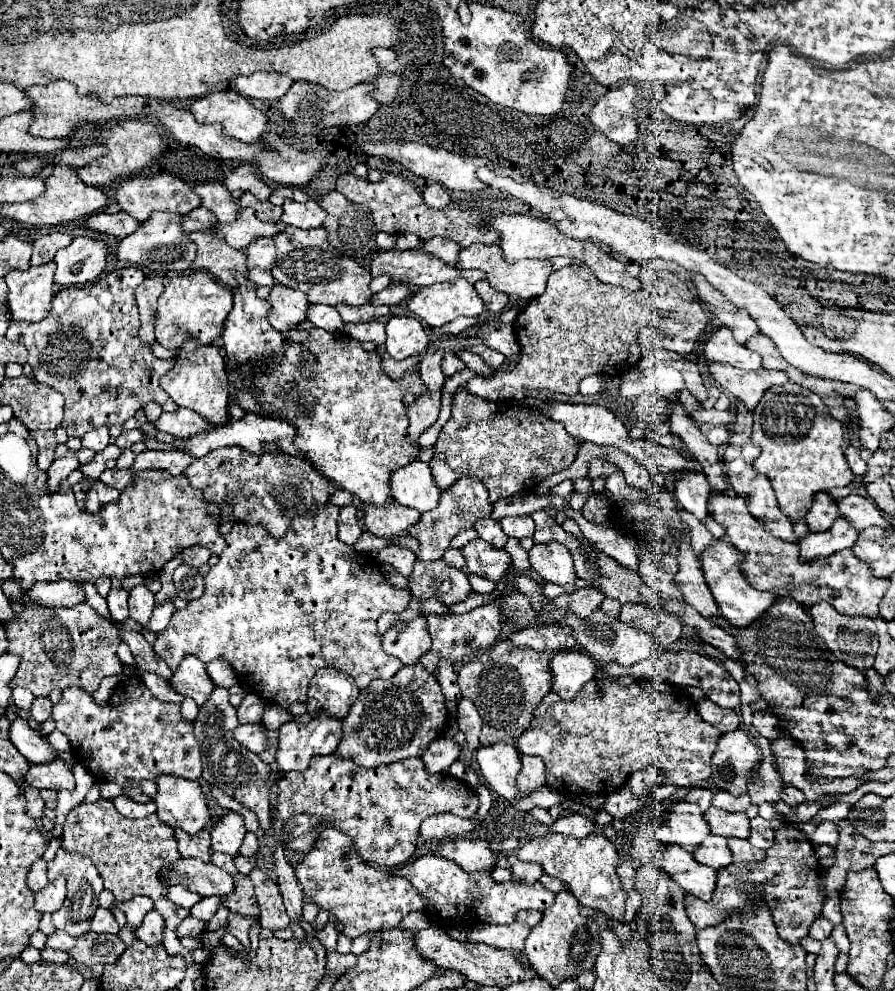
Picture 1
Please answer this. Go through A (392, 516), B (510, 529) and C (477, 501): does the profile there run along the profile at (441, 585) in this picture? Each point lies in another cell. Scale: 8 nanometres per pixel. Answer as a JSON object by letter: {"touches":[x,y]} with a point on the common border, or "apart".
{"A":"apart","B":"apart","C":{"touches":[428,560]}}

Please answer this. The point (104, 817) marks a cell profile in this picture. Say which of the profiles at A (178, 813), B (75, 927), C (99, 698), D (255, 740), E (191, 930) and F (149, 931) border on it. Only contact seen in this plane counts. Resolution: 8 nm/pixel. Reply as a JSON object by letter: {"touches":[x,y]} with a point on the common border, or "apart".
{"A":{"touches":[162,822]},"B":{"touches":[91,862]},"C":"apart","D":"apart","E":{"touches":[178,925]},"F":{"touches":[165,922]}}

